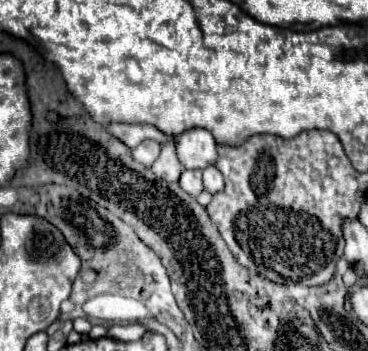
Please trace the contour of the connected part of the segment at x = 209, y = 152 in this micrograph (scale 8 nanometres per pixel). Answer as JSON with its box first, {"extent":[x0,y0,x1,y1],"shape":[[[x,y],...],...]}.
{"extent":[177,128,217,170],"shape":[[[195,128],[177,136],[177,156],[181,164],[189,170],[203,170],[215,166],[217,162],[217,144],[211,132]]]}

